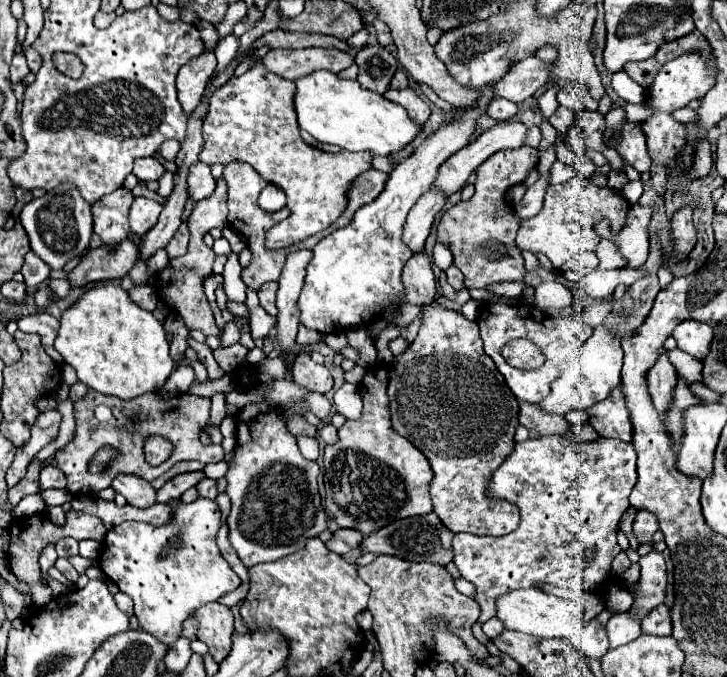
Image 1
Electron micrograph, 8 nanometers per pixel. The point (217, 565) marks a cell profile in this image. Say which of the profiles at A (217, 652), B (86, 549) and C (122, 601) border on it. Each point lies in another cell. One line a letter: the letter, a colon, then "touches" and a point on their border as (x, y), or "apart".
A: touches (203, 605)
B: touches (100, 552)
C: touches (130, 599)

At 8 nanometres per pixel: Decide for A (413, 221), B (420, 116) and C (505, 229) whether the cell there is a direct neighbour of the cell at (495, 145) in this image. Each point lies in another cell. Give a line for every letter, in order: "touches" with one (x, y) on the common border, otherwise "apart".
A: touches (441, 189)
B: apart
C: touches (498, 151)

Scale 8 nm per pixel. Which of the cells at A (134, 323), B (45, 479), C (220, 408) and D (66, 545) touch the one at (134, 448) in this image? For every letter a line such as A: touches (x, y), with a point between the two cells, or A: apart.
A: touches (121, 397)
B: touches (63, 475)
C: touches (209, 410)
D: apart

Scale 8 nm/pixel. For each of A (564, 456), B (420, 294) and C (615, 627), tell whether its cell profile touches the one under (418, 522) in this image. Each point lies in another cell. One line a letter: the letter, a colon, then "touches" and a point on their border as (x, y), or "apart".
A: touches (452, 548)
B: touches (443, 523)
C: apart

